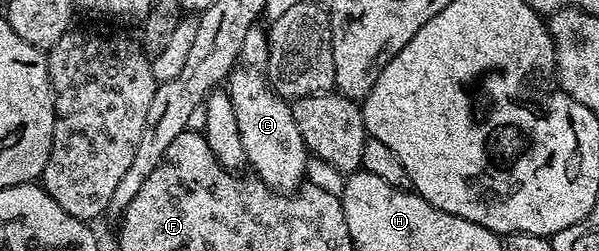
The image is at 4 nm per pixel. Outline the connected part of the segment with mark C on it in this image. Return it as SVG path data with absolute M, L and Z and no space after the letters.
M256 26L248 30L244 43L240 45L238 60L228 77L228 91L232 98L232 110L236 110L247 165L253 175L270 188L289 194L303 183L308 149L296 126L296 118L292 118L291 101L279 96L266 79L269 49L270 37L265 27Z

